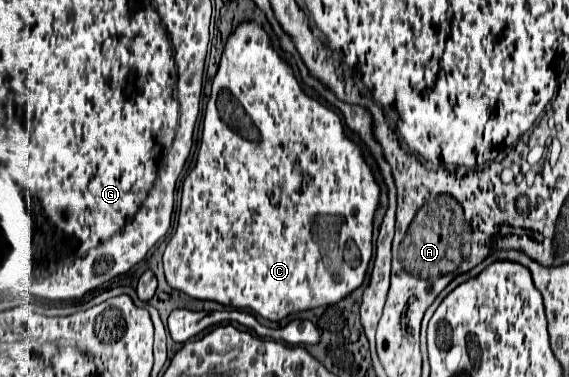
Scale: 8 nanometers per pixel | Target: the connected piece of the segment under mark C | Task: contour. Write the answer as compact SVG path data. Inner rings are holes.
M254 20L242 22L228 36L218 72L212 80L196 166L184 180L178 226L162 257L166 280L174 290L196 300L214 300L238 310L252 310L272 322L280 322L294 312L336 304L362 286L372 258L374 212L380 206L380 186L374 170L364 160L362 148L346 136L342 118L308 96L300 88L300 82L270 82L270 74L292 74L288 70L290 64L272 46L262 24ZM222 90L228 90L236 100L242 98L238 102L244 114L214 108ZM308 142L316 142L312 154L322 162L322 168L314 178L304 180L300 194L288 192L288 176ZM350 246L356 246L360 252L358 266L352 266L344 258Z

